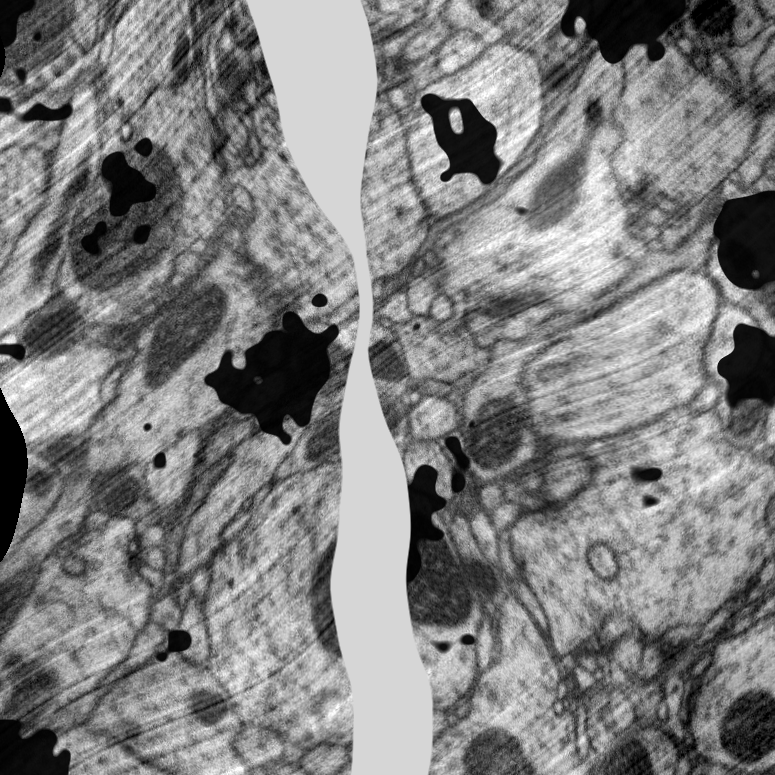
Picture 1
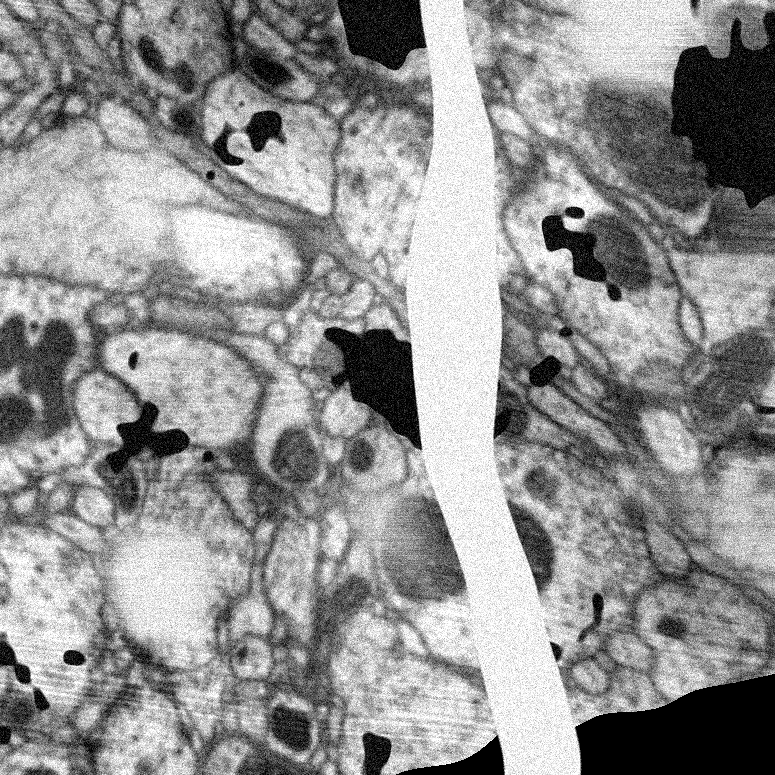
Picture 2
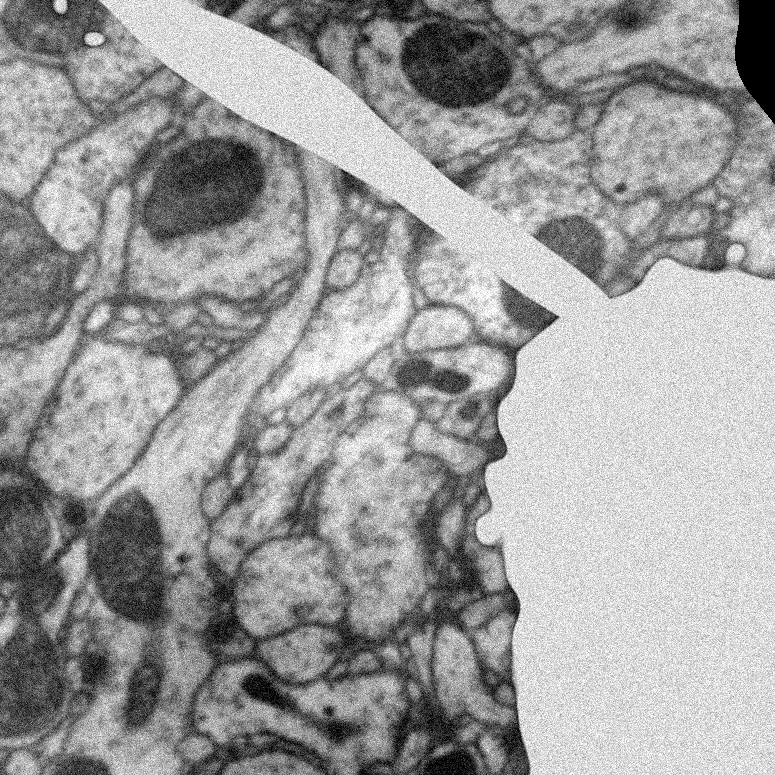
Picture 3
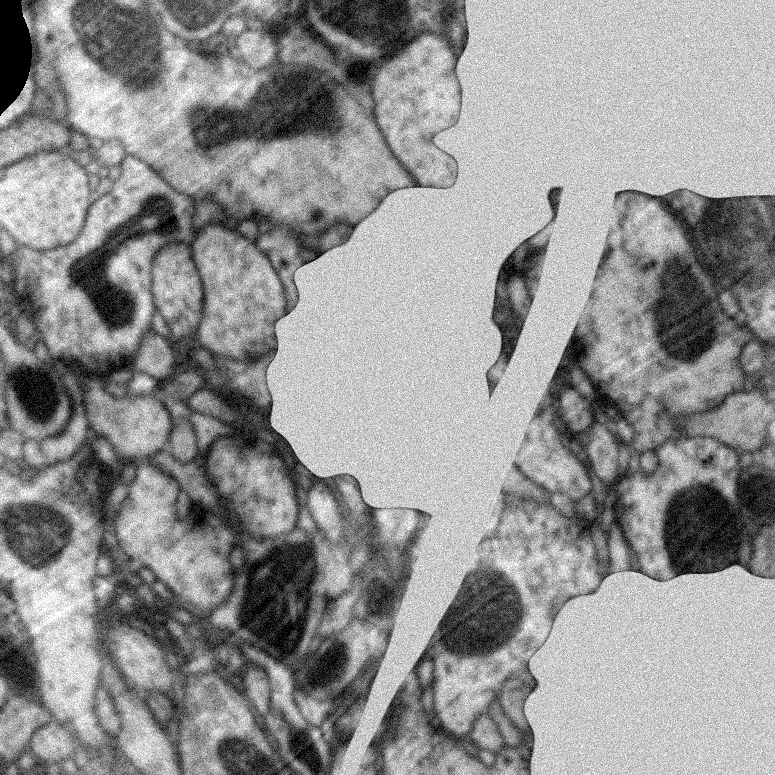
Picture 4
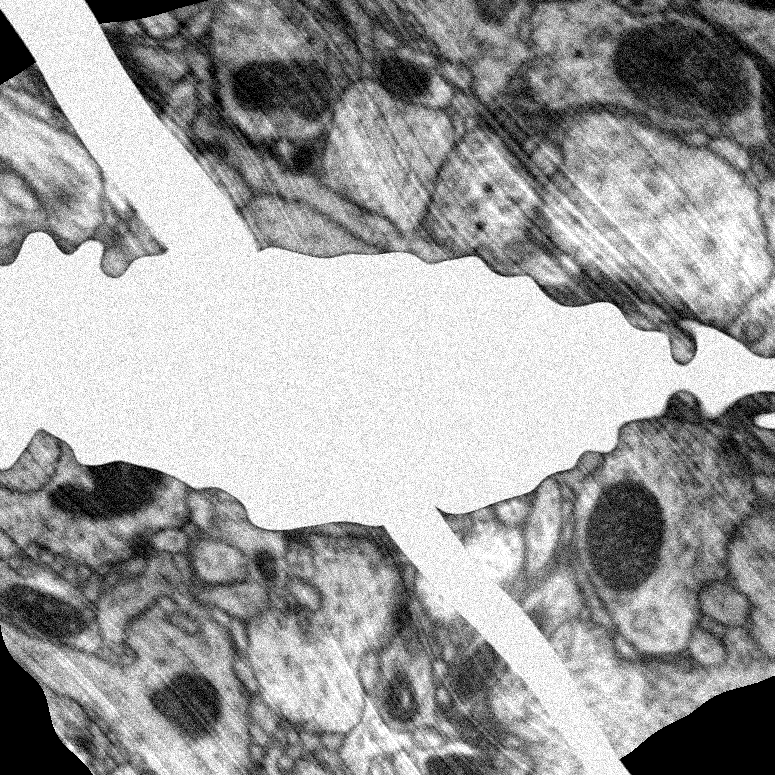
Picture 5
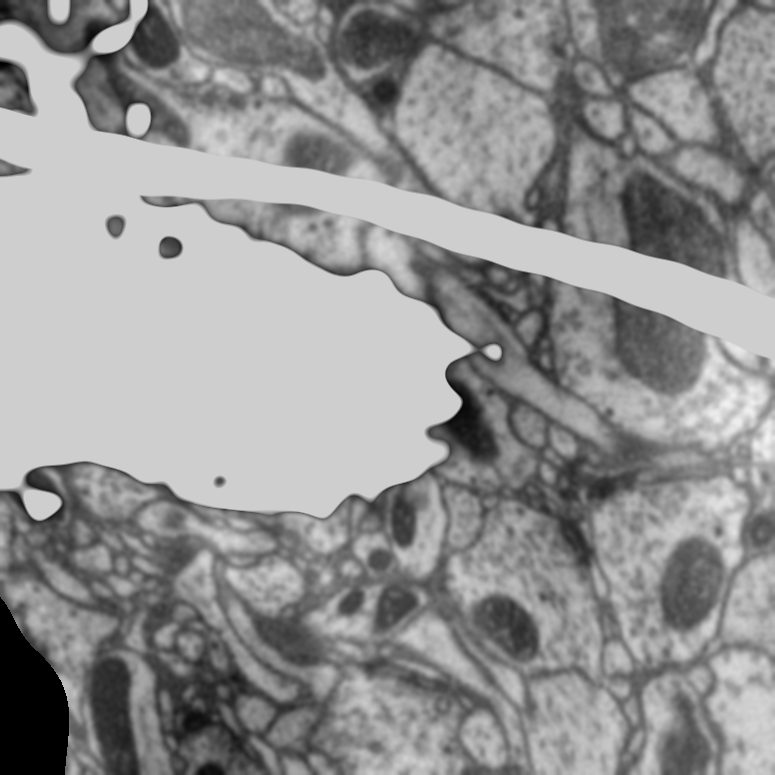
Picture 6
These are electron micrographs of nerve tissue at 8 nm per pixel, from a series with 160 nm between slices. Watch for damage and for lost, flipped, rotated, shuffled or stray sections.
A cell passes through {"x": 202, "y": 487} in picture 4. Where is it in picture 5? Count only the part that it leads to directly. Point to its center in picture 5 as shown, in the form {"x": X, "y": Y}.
{"x": 240, "y": 601}

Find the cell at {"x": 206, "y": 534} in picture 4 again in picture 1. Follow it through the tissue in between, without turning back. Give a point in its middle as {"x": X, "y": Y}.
{"x": 690, "y": 530}

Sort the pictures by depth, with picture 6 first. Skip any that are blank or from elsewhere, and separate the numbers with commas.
6, 3, 4, 5, 2, 1

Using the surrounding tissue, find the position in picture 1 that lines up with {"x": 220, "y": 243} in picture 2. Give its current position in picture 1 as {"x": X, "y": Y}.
{"x": 577, "y": 199}

